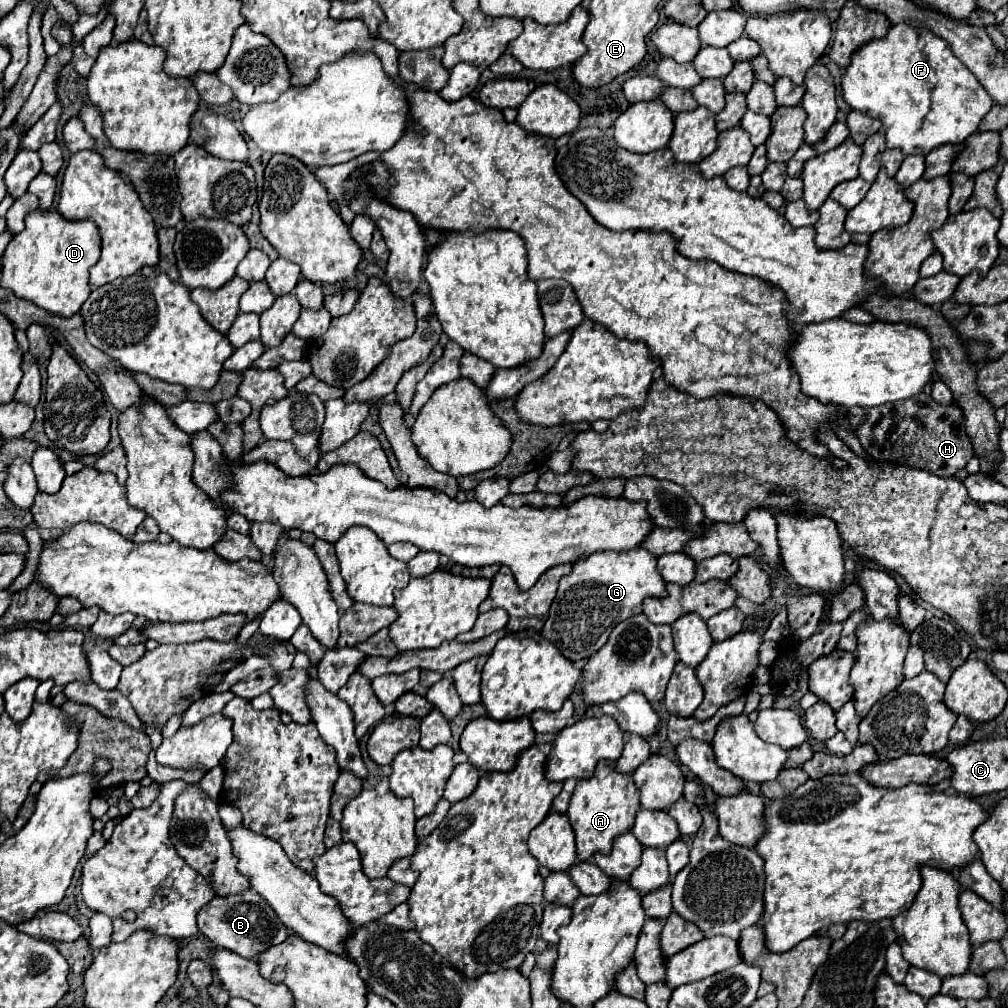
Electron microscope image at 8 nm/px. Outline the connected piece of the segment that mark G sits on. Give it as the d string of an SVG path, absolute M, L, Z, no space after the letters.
M642 548L626 554L596 552L586 560L574 562L572 572L560 580L556 600L550 606L548 620L542 628L542 636L572 662L590 658L606 644L618 622L642 612L642 602L646 598L666 598L666 582L686 586L694 582L694 578L696 562L682 552L664 554L658 558L658 568L656 558Z

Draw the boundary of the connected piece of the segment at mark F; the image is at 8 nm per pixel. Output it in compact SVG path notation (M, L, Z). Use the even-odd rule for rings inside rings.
M908 24L892 26L884 38L870 40L852 54L850 66L842 72L842 96L852 110L878 118L886 128L888 146L900 148L904 156L924 156L942 144L962 144L978 130L978 122L994 104L976 76L952 54L946 40L926 28L914 28Z

